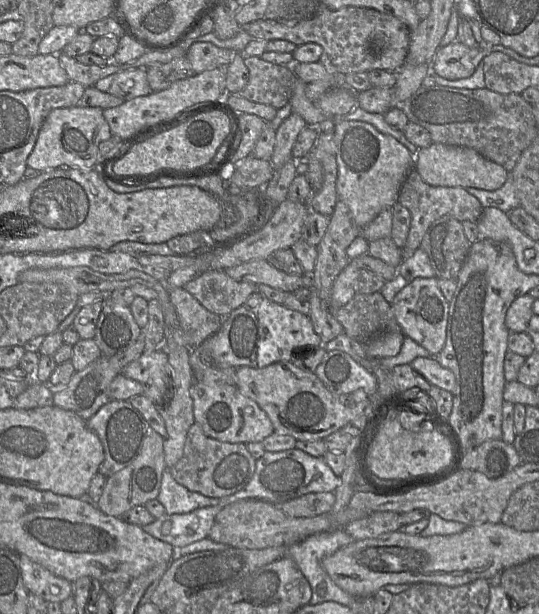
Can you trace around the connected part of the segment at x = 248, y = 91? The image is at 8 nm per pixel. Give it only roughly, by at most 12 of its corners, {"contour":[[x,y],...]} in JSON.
{"contour":[[245,57],[239,96],[275,109],[298,81],[292,66]]}

